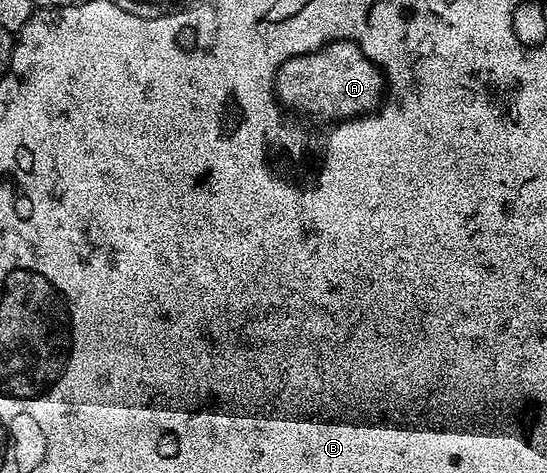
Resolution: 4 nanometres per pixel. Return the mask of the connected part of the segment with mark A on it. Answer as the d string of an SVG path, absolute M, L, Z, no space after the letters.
M334 39L314 53L300 53L299 56L284 61L277 73L275 92L278 102L286 110L305 109L305 113L317 113L317 117L345 117L345 113L369 109L369 105L377 101L377 89L381 89L381 81L377 81L377 76L380 74L382 70L367 59L367 55L363 55L355 42Z

